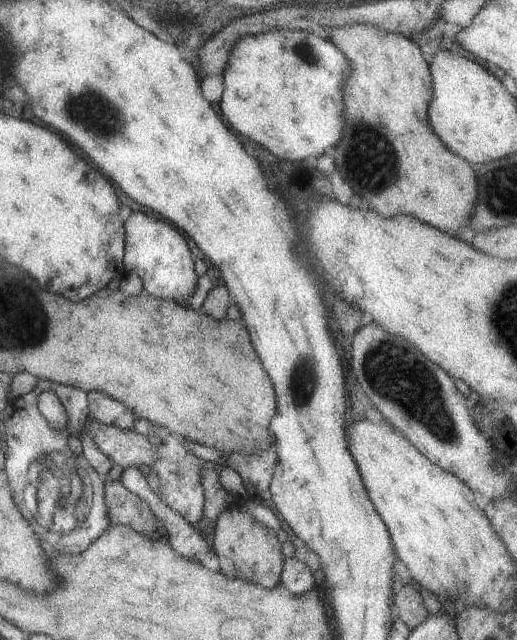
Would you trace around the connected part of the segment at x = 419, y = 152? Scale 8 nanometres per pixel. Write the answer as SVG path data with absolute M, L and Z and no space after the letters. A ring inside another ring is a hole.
M343 25L327 28L326 33L326 38L345 55L351 69L351 75L345 79L343 93L345 121L341 141L330 151L343 181L349 183L353 194L383 217L405 213L437 228L441 233L456 236L460 227L469 227L469 217L477 201L477 177L474 167L447 151L429 129L425 105L431 93L431 75L419 46L410 38L381 31L375 25Z

